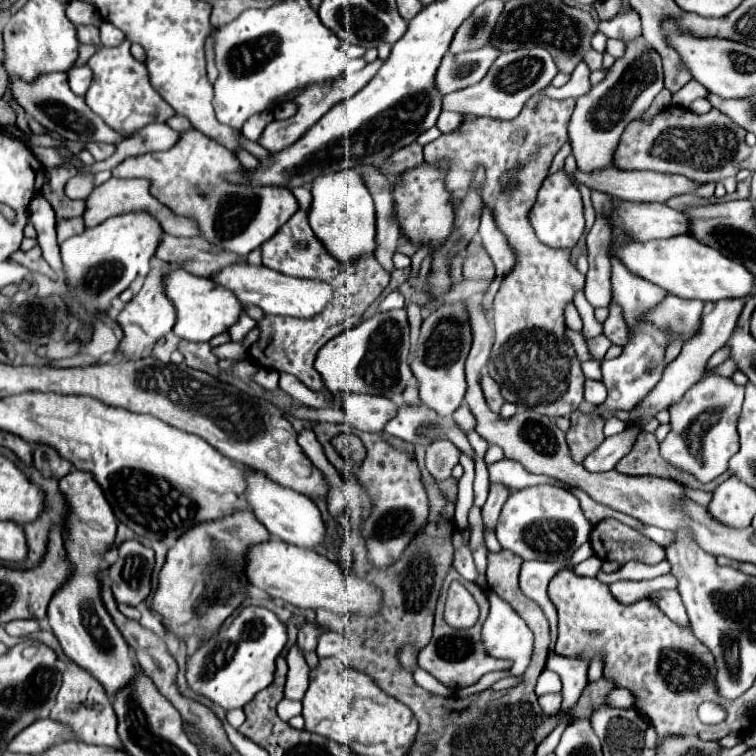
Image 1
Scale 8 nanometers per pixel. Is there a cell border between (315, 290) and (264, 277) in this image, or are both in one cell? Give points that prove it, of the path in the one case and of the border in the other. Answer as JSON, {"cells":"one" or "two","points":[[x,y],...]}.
{"cells":"one","points":[[287,292]]}

